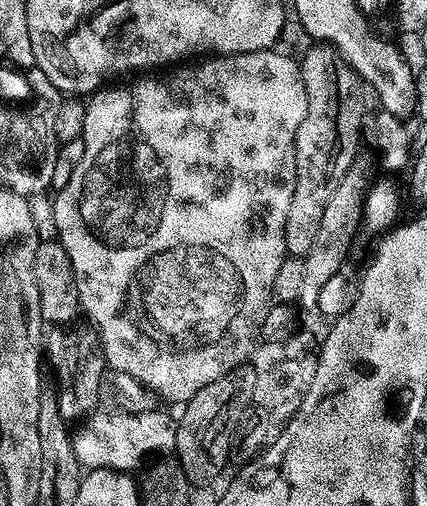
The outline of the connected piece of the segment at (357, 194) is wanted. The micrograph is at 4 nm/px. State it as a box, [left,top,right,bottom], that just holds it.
[297,161,368,308]

